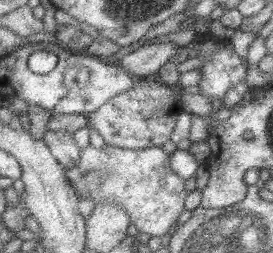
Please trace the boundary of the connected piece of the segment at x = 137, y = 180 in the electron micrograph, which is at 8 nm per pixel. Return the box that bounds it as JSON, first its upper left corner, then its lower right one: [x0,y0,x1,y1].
[66,145,190,237]

